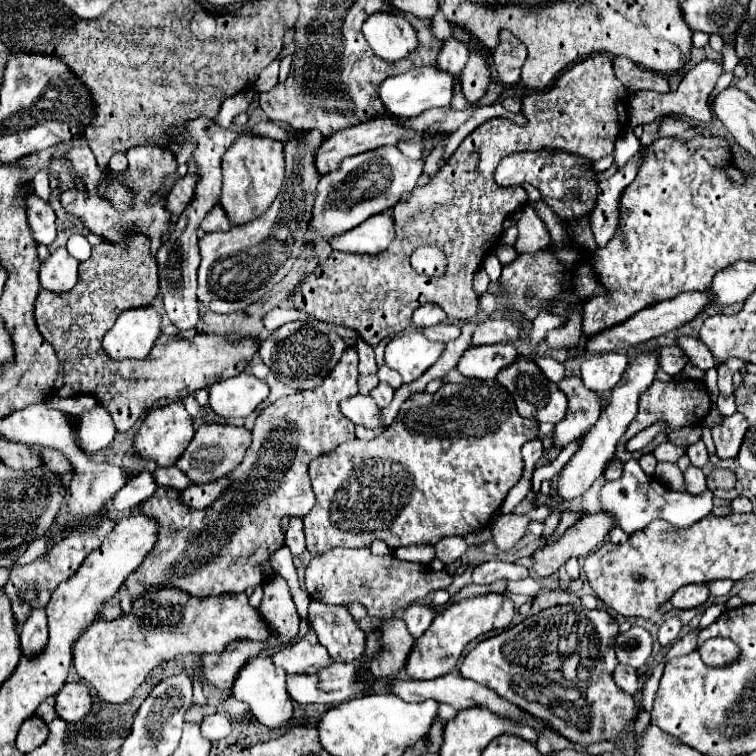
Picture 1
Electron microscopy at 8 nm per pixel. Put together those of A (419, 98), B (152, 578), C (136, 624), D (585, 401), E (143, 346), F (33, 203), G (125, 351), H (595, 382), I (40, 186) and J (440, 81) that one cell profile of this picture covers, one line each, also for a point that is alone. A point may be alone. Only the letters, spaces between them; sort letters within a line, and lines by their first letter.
A J
B
C
D
E G
F
H
I

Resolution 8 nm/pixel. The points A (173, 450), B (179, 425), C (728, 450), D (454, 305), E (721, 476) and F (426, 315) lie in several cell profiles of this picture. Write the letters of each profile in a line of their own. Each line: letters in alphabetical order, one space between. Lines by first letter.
A B
C
D
E
F

